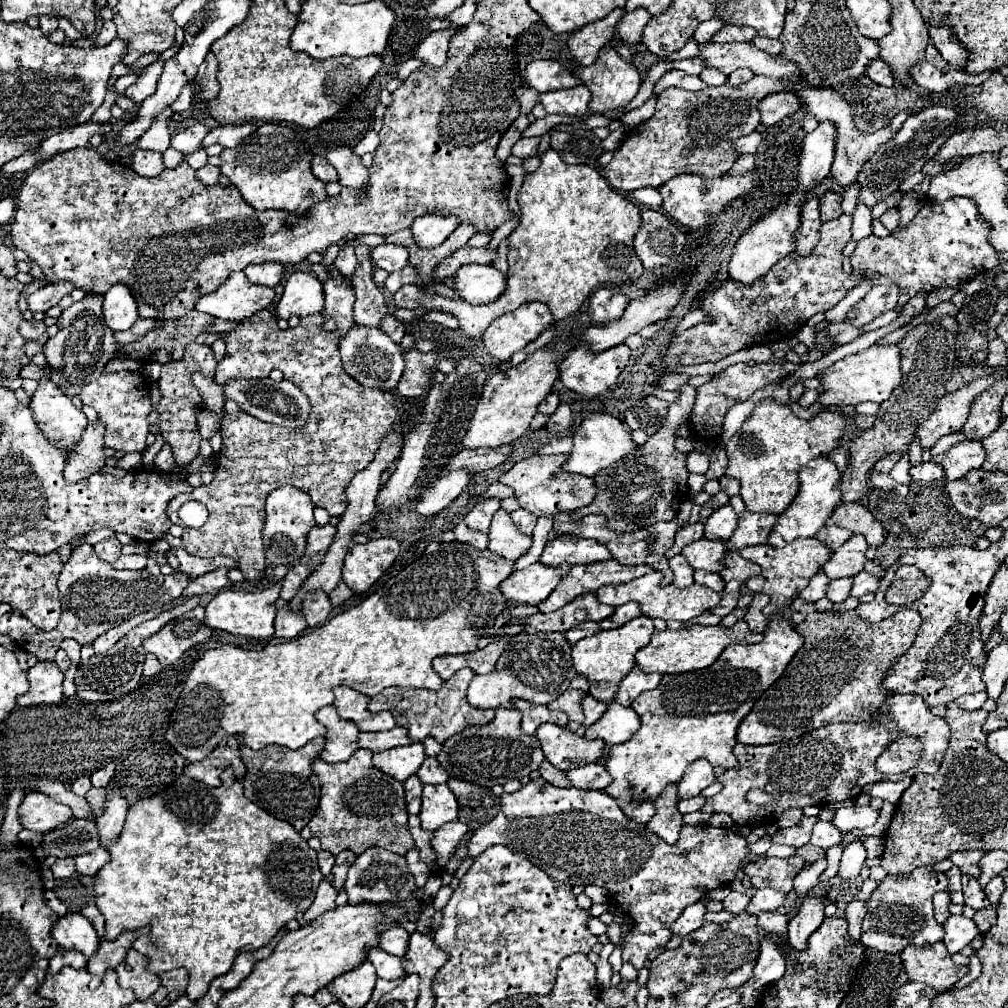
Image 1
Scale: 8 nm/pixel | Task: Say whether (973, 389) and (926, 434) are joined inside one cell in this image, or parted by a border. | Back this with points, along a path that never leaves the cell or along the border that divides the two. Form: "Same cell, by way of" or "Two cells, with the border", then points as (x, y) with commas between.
Same cell, by way of (945, 425)

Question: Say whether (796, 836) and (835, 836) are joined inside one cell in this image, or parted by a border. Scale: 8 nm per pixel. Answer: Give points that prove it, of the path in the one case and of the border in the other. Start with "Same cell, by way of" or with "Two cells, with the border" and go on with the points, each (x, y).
Two cells, with the border (810, 843), (813, 829), (815, 828), (815, 825), (820, 821)

